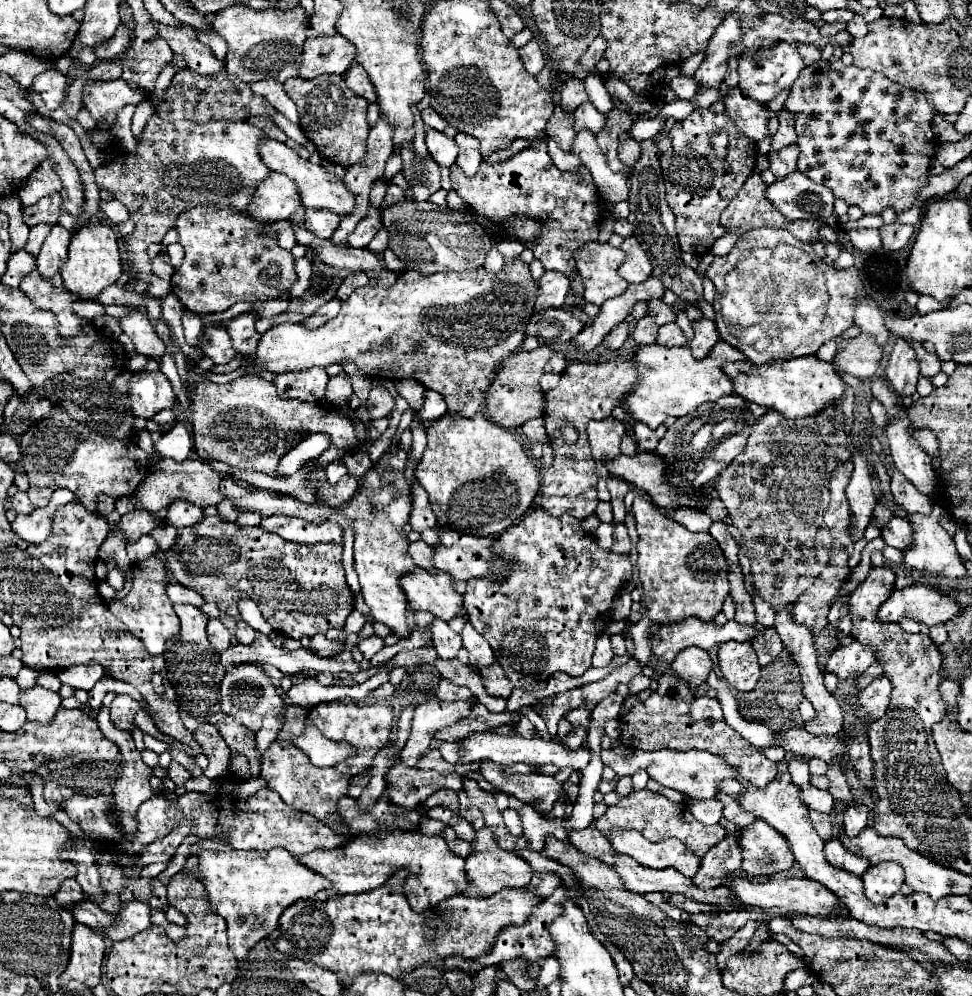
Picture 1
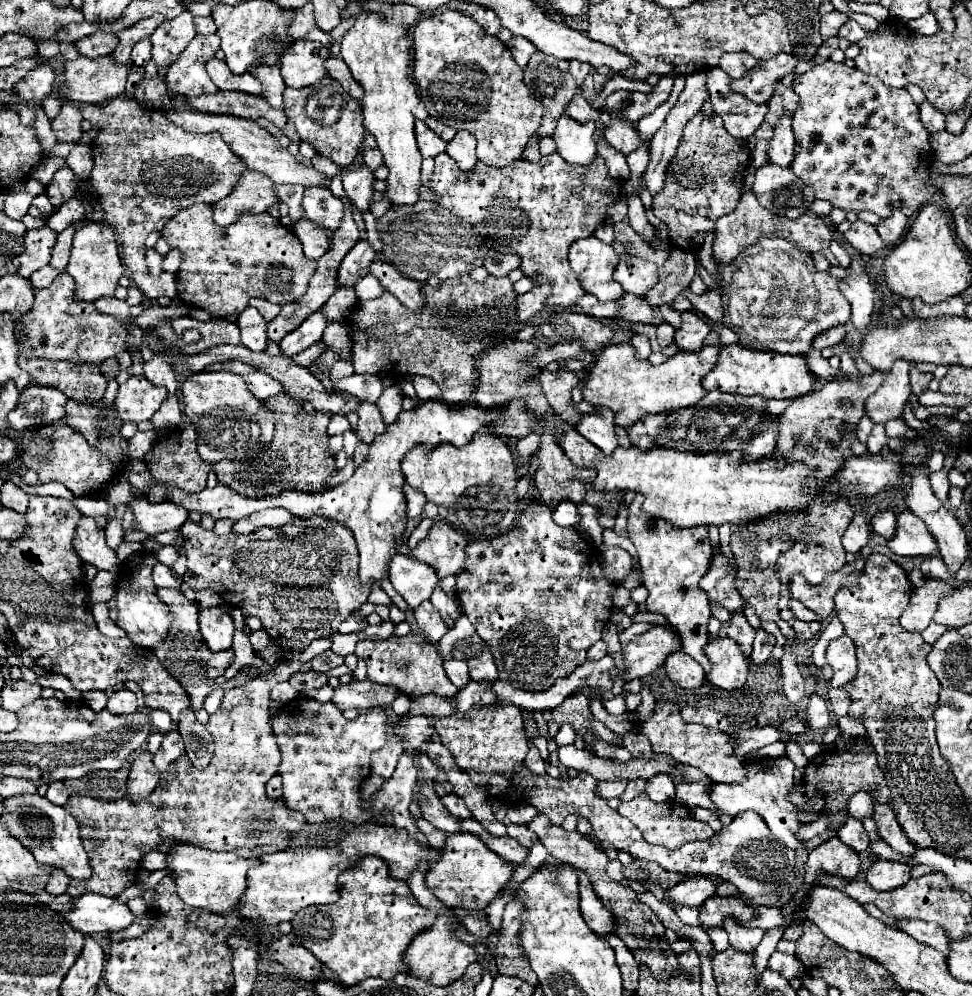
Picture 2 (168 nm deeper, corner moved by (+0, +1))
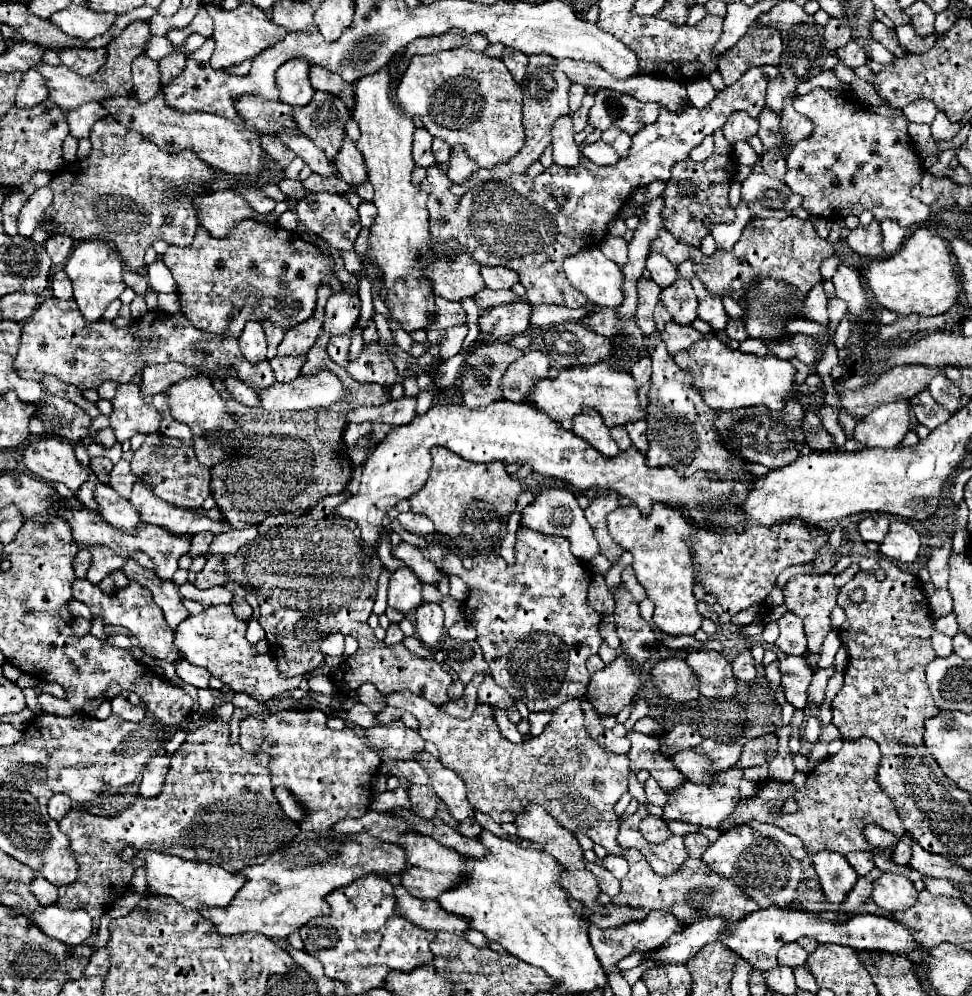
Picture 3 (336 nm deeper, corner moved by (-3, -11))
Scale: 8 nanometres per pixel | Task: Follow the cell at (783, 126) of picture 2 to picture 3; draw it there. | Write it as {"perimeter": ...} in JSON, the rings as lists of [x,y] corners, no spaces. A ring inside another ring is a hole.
{"perimeter":[[[789,98],[789,102],[785,102],[783,112],[781,112],[781,134],[783,134],[783,138],[789,140],[789,146],[793,148],[801,138],[807,138],[811,132],[813,132],[811,122],[793,110],[791,98]]]}

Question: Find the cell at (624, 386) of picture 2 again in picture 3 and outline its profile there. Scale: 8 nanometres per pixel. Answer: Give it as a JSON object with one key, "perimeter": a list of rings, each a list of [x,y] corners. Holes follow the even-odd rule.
{"perimeter":[[[597,362],[591,366],[573,366],[567,370],[561,370],[557,378],[545,378],[537,384],[537,390],[527,396],[527,400],[535,402],[539,410],[545,410],[553,420],[563,422],[563,420],[573,420],[575,416],[583,414],[585,408],[595,408],[605,424],[609,428],[613,426],[625,426],[629,422],[645,420],[647,410],[639,408],[639,398],[637,398],[637,386],[635,380],[629,372],[617,370],[609,366],[607,362]]]}

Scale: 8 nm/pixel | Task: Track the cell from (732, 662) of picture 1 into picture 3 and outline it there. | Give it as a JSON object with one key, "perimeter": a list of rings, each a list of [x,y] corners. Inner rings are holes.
{"perimeter":[[[715,650],[691,652],[685,660],[701,682],[701,694],[707,698],[733,698],[737,694],[737,680],[731,662]]]}

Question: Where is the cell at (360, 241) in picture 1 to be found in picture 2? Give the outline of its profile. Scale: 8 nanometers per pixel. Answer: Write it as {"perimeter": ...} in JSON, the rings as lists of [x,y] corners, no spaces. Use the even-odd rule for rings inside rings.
{"perimeter":[[[362,164],[360,168],[348,170],[342,174],[342,184],[344,190],[348,192],[348,196],[354,200],[354,206],[364,212],[370,208],[370,198],[372,198],[372,184],[374,184],[374,174],[370,172],[370,168],[366,164]]]}

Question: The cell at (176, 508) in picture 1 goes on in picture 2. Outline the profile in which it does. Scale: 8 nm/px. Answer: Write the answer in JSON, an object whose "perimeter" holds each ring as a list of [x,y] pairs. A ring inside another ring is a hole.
{"perimeter":[[[134,496],[128,502],[128,508],[134,514],[132,530],[142,530],[146,534],[178,530],[188,518],[188,512],[182,506],[176,506],[172,502],[150,504],[148,498],[138,498],[138,496]]]}

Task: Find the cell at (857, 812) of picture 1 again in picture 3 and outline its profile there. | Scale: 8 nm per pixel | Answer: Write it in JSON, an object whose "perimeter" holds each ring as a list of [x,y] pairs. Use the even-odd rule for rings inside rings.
{"perimeter":[[[867,850],[849,852],[845,858],[849,860],[849,864],[855,868],[855,872],[857,872],[859,876],[865,876],[865,874],[875,866],[875,864],[873,864],[873,858],[871,858],[871,852],[867,852]]]}

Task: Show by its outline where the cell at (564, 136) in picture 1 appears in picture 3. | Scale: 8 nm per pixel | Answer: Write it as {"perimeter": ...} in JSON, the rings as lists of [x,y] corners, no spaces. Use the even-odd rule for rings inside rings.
{"perimeter":[[[533,54],[529,56],[527,74],[521,82],[523,88],[523,118],[525,118],[525,132],[527,132],[527,144],[521,148],[521,154],[513,162],[507,162],[505,166],[495,166],[492,169],[479,168],[477,174],[467,184],[453,184],[453,194],[463,194],[469,186],[475,186],[483,180],[503,180],[513,174],[525,174],[527,168],[539,160],[541,152],[551,144],[551,126],[559,116],[569,114],[569,88],[571,80],[565,76],[565,72],[555,70],[553,58],[549,54]]]}

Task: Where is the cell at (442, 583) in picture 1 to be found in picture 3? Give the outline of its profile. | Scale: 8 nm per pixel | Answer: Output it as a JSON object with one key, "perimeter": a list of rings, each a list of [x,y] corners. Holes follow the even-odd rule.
{"perimeter":[[[397,568],[389,580],[389,606],[399,612],[413,612],[423,604],[423,584],[409,568]]]}

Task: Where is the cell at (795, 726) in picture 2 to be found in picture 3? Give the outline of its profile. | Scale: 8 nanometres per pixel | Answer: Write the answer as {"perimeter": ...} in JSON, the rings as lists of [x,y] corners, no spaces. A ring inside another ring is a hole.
{"perimeter":[[[767,734],[765,738],[755,738],[749,740],[743,748],[743,756],[737,762],[737,768],[749,768],[755,764],[763,764],[773,760],[775,756],[775,746],[777,746],[777,736],[775,734]]]}

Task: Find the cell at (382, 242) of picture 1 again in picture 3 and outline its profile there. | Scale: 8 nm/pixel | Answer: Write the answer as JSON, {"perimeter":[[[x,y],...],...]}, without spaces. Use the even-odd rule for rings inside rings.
{"perimeter":[[[343,286],[341,290],[333,292],[325,306],[325,322],[323,328],[329,330],[331,336],[349,332],[359,316],[359,294],[353,292],[349,286]]]}

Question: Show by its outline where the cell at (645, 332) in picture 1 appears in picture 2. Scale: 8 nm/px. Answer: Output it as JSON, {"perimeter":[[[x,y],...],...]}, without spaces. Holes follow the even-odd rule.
{"perimeter":[[[636,334],[630,344],[636,348],[638,358],[648,358],[650,352],[652,352],[652,350],[650,350],[650,340],[648,340],[646,334]]]}

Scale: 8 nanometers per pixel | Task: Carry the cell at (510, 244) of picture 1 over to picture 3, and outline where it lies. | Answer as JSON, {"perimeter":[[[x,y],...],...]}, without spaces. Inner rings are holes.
{"perimeter":[[[483,266],[481,276],[485,280],[485,286],[491,290],[511,288],[513,284],[519,282],[519,274],[509,268],[503,268],[503,266]]]}

